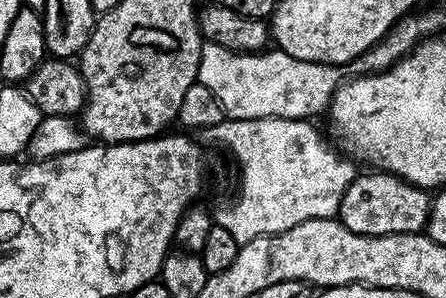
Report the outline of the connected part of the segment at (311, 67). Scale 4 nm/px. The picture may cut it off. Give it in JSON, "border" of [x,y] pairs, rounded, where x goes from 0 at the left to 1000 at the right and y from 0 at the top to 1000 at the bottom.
{"border":[[[457,144],[448,154],[439,252],[455,285],[480,305],[489,346],[498,346],[504,383],[518,403],[630,393],[679,406],[733,369],[749,305],[767,279],[762,245],[760,218],[715,218],[702,205],[659,198],[659,185],[648,178],[527,178],[496,151]]]}

